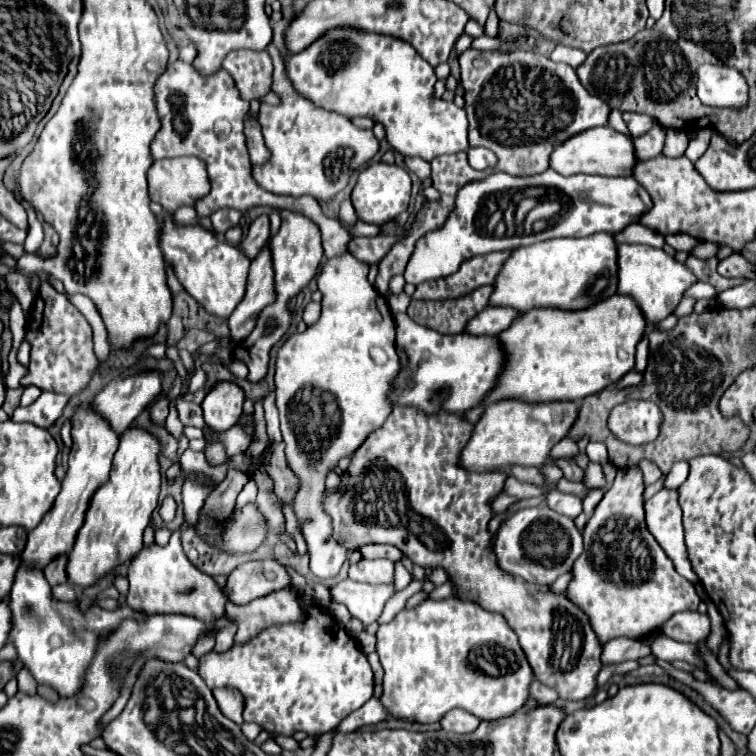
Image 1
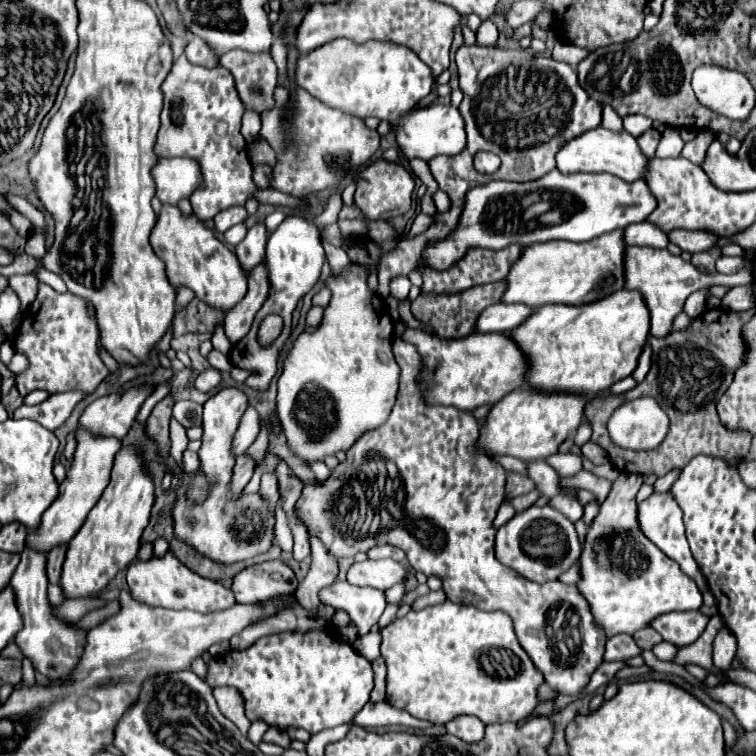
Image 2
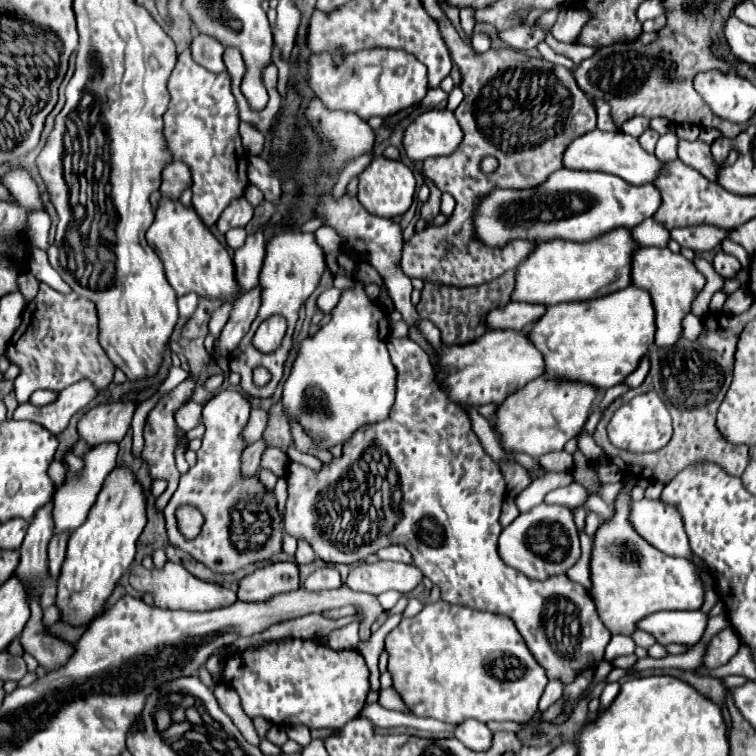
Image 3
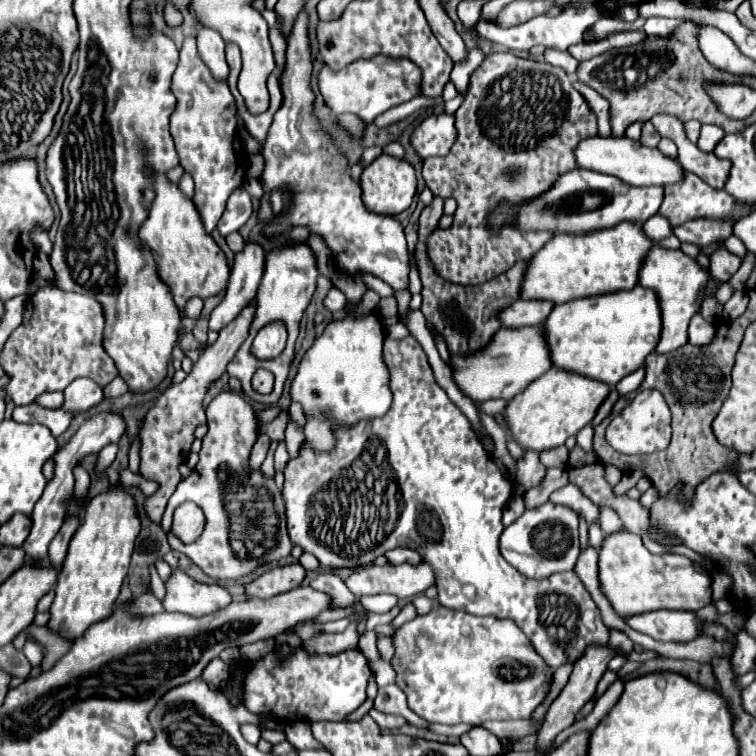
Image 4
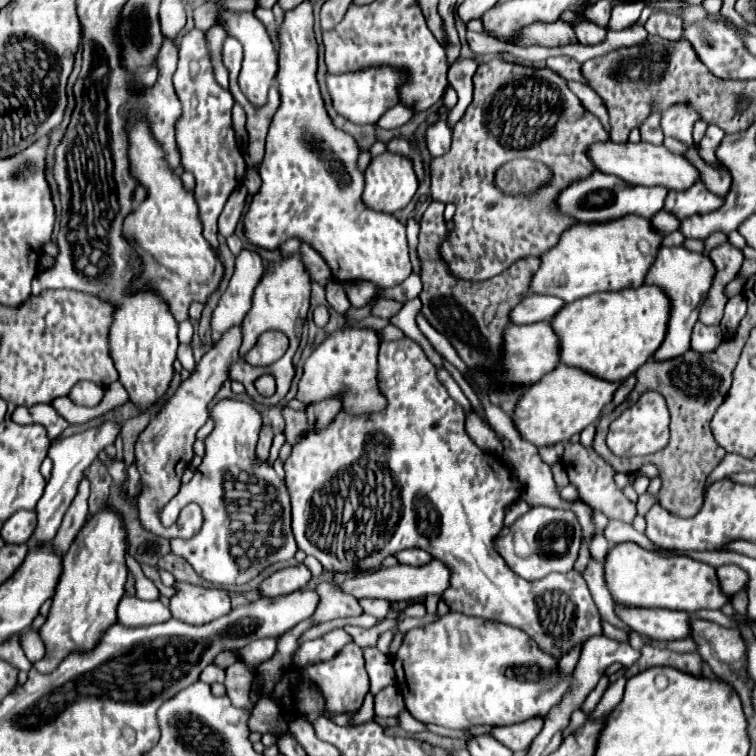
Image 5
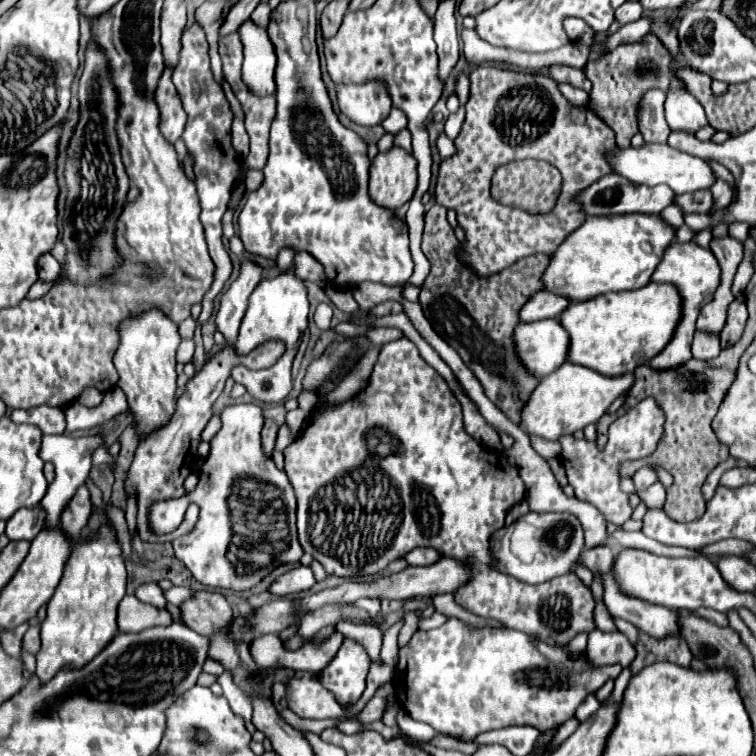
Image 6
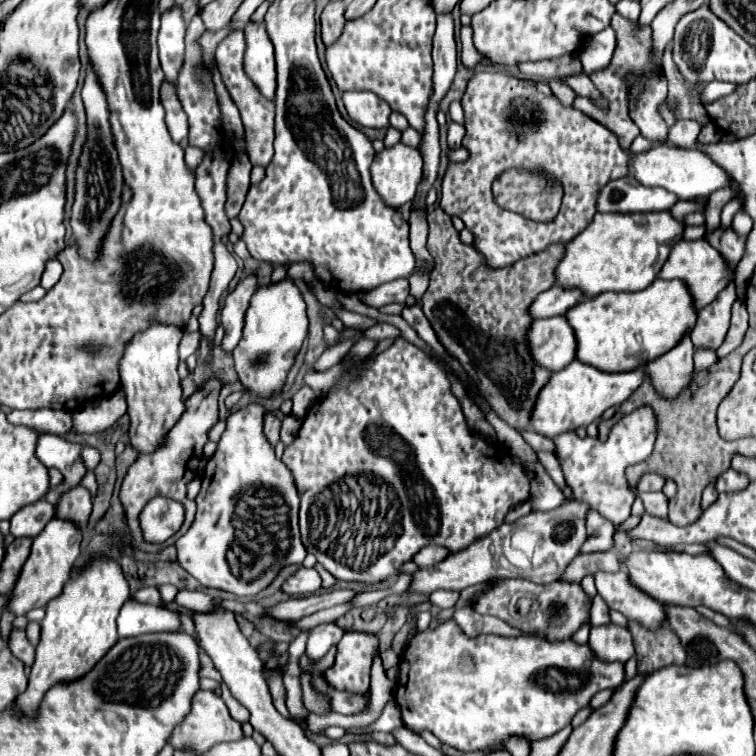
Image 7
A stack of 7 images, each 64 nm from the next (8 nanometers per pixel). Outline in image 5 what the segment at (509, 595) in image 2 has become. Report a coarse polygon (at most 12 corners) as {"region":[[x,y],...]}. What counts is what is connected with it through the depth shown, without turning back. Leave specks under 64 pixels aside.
{"region":[[410,338],[376,416],[284,464],[298,548],[336,572],[422,548],[450,610],[554,658],[602,634],[576,570],[496,552],[520,482]]}

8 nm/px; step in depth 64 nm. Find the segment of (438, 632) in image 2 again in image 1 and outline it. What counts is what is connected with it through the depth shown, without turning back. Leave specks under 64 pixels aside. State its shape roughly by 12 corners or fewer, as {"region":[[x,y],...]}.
{"region":[[456,596],[380,624],[380,702],[438,722],[512,716],[532,668]]}

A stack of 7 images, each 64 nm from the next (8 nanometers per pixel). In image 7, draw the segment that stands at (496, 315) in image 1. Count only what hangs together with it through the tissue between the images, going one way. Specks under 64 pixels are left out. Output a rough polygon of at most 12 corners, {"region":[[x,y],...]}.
{"region":[[552,286],[528,308],[532,320],[566,314],[582,296]]}

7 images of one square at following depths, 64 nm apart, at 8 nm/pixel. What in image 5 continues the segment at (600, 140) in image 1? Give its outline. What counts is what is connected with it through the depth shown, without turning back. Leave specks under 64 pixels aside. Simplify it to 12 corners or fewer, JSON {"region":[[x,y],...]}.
{"region":[[594,142],[588,160],[626,184],[684,190],[698,172],[664,146]]}

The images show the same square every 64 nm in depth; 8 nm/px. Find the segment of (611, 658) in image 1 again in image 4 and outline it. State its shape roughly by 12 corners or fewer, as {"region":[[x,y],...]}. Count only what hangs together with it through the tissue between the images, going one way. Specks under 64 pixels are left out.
{"region":[[610,630],[616,652],[632,652],[634,642],[618,630]]}

